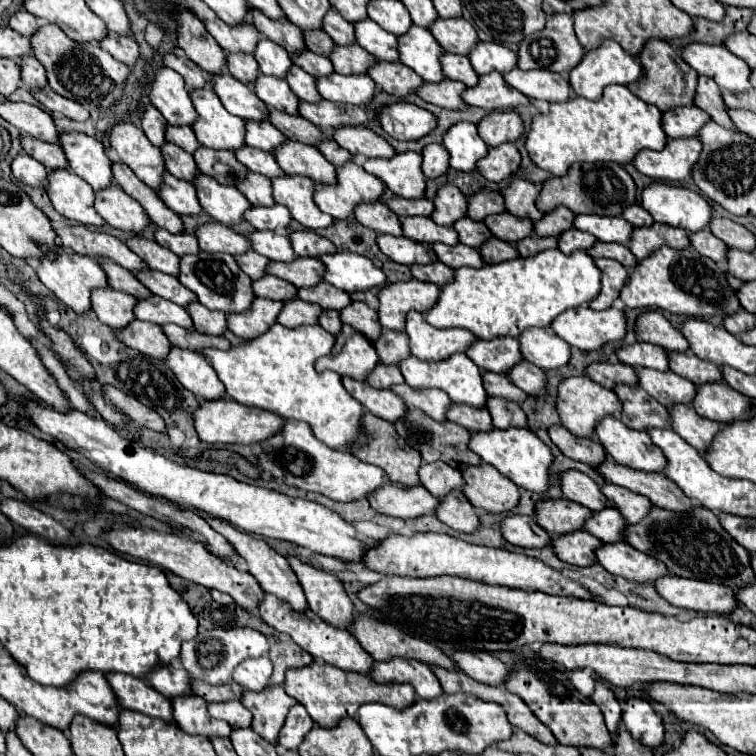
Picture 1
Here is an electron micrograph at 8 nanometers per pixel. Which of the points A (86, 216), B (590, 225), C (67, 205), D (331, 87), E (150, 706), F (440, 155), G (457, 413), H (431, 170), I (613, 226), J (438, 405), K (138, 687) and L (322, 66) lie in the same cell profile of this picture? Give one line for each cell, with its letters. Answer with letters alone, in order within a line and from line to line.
A C
B I
D
E K
F H
G
J
L

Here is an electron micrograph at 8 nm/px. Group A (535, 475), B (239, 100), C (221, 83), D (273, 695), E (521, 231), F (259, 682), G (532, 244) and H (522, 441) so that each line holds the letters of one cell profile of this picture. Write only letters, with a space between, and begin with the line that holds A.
A H
B C
D
E
F
G

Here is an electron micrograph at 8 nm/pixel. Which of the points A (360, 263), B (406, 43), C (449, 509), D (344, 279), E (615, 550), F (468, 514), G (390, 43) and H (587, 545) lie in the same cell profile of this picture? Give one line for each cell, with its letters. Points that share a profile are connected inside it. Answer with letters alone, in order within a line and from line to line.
A D
B
C F
E
G
H

